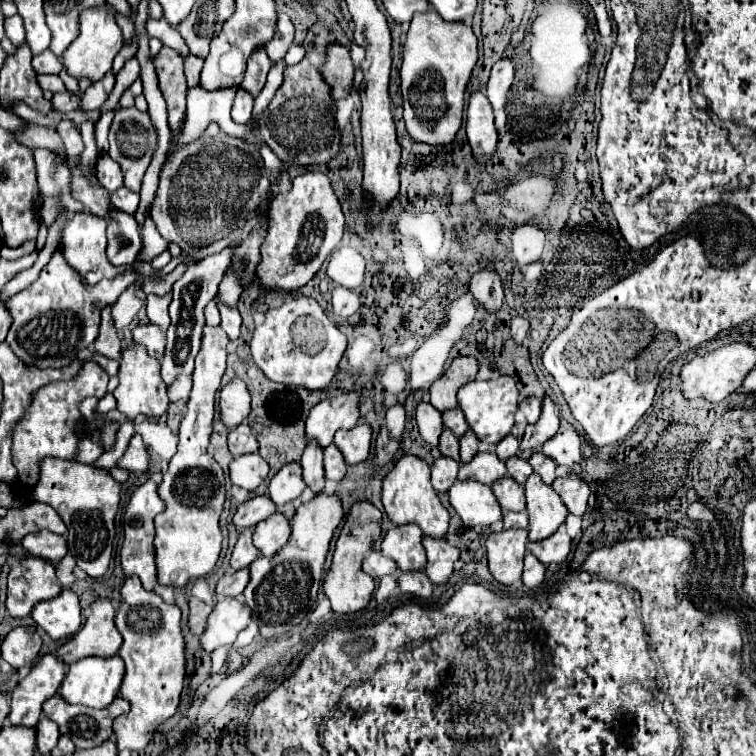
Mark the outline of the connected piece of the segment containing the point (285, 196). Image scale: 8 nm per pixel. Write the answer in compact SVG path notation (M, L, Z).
M323 172L299 174L289 192L275 194L269 210L269 234L261 246L257 278L263 288L281 288L291 292L305 286L341 242L345 228L341 204Z

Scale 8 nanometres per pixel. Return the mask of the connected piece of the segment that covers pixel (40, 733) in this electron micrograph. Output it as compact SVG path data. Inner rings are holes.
M41 718L35 726L37 732L37 748L41 754L49 754L59 740L59 730L55 726L55 722L51 722L49 718Z

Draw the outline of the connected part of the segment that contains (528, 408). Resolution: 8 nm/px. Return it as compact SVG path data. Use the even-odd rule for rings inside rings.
M525 398L519 408L525 412L525 418L529 424L535 424L541 414L541 400L539 398Z

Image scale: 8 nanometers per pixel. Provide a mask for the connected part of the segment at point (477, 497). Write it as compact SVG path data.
M457 480L449 490L449 502L455 512L461 516L467 528L475 526L491 526L493 522L501 520L501 506L491 490L475 480Z

